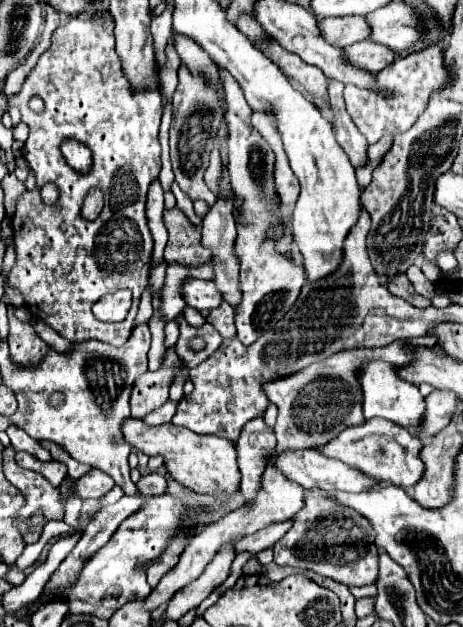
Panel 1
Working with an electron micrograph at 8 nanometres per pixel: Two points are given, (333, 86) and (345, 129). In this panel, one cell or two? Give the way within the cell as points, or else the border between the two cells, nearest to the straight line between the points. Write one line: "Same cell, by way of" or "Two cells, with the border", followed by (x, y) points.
Same cell, by way of (337, 108)

